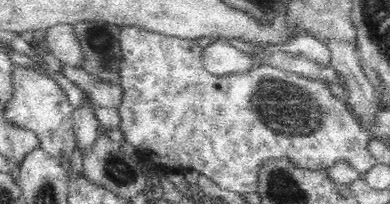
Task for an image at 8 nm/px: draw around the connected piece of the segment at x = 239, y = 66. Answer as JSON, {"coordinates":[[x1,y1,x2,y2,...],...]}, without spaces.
{"coordinates":[[215,39,203,49,202,65,212,75,217,76,250,71,257,66,248,52,243,52,220,39]]}

